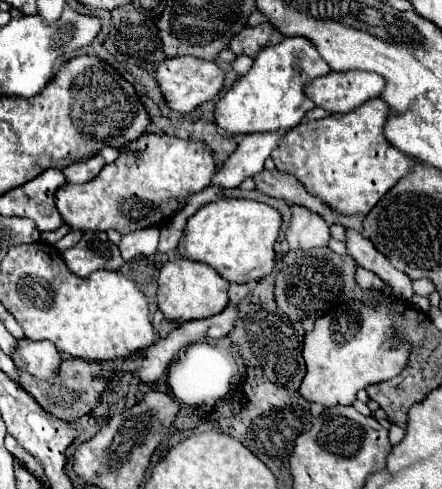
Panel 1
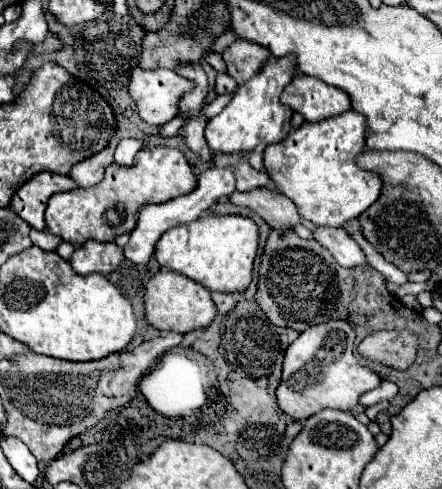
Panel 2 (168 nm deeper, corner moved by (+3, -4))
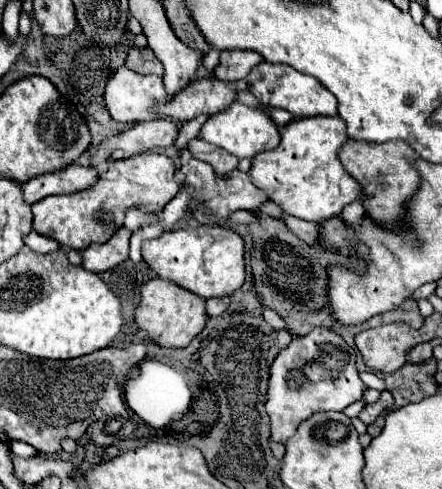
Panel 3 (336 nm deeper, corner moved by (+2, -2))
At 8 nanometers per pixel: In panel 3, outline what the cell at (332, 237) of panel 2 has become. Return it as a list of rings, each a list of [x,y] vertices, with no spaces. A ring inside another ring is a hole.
[[[283,215],[281,221],[289,227],[289,231],[291,231],[293,235],[297,235],[299,239],[303,239],[305,243],[309,243],[309,245],[317,243],[317,235],[319,235],[317,223],[303,221],[303,219],[297,219],[297,217],[291,217],[291,215]]]

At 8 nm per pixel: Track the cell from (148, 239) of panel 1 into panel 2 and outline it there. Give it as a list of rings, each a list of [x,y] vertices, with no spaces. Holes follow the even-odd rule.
[[[210,167],[206,171],[202,171],[198,175],[198,187],[188,193],[188,195],[180,195],[172,201],[166,201],[166,203],[160,203],[160,205],[148,205],[140,211],[140,217],[138,217],[138,225],[136,229],[130,233],[130,241],[128,245],[124,247],[124,257],[136,265],[146,265],[150,261],[150,257],[154,255],[154,247],[156,247],[156,241],[170,229],[170,227],[176,227],[180,223],[188,223],[188,221],[194,221],[198,219],[212,203],[216,203],[218,197],[222,195],[232,195],[236,191],[236,179],[234,179],[234,169],[232,167]]]

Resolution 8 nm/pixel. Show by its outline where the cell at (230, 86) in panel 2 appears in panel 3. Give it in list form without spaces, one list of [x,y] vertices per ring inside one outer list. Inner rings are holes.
[[[201,114],[195,117],[195,119],[183,124],[179,131],[179,136],[175,142],[175,147],[178,151],[181,151],[185,147],[189,140],[196,138],[200,132],[200,129],[209,118],[209,115]]]

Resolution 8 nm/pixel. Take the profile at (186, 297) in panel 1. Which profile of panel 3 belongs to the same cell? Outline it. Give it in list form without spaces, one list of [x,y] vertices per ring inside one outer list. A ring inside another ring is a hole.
[[[153,277],[141,285],[141,303],[135,309],[135,323],[159,347],[187,347],[203,331],[205,321],[205,299],[199,295],[193,295],[191,291],[159,277]]]

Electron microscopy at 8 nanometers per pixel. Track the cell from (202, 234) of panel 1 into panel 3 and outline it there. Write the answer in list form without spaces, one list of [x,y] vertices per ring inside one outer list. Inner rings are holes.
[[[185,227],[169,231],[157,239],[143,243],[145,263],[161,277],[203,299],[209,297],[227,297],[239,289],[245,281],[245,257],[243,257],[243,239],[223,227]]]

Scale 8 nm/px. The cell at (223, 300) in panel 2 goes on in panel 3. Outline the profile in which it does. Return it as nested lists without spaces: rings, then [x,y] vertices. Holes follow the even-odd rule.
[[[207,299],[207,315],[209,317],[215,317],[215,315],[221,315],[227,307],[227,301],[225,299]]]

